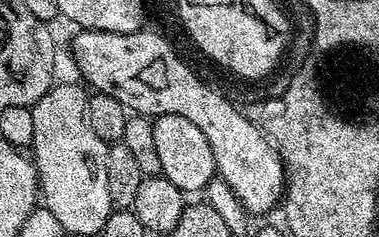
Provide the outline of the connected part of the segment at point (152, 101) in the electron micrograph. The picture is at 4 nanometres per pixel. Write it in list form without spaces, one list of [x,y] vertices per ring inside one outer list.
[[[77,31],[72,40],[72,56],[84,75],[83,83],[89,89],[113,96],[125,109],[142,116],[155,118],[174,114],[190,118],[190,122],[206,134],[218,176],[229,184],[245,212],[268,212],[275,204],[277,207],[286,187],[286,169],[280,149],[262,129],[247,120],[239,107],[235,108],[222,93],[203,84],[166,37],[148,31]]]

